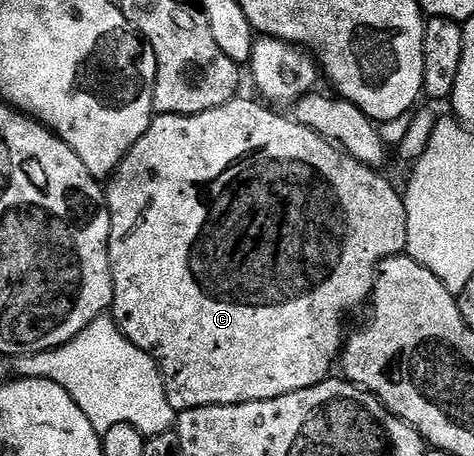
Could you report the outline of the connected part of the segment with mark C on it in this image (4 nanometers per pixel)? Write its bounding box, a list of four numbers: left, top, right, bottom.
[105,95,407,411]

